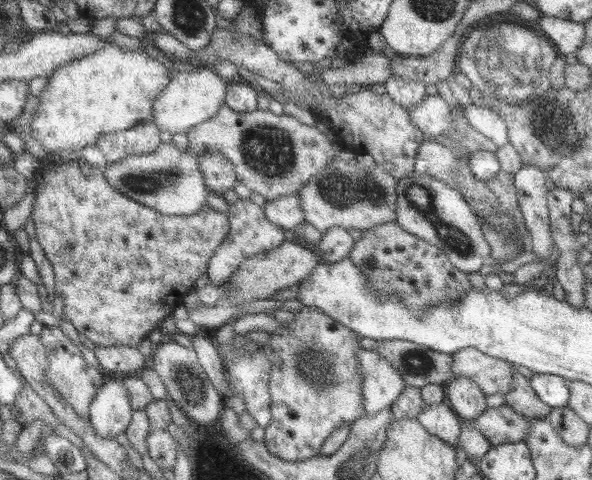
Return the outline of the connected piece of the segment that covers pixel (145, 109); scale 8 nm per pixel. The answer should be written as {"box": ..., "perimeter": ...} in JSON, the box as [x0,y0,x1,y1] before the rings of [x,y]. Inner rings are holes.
{"box":[31,40,172,154],"perimeter":[[[105,40],[105,46],[83,57],[56,68],[47,78],[46,89],[38,96],[39,104],[31,122],[33,137],[48,154],[59,154],[64,149],[82,149],[94,145],[99,136],[130,130],[154,115],[154,103],[172,79],[172,72],[141,50],[124,51],[120,46]]]}

